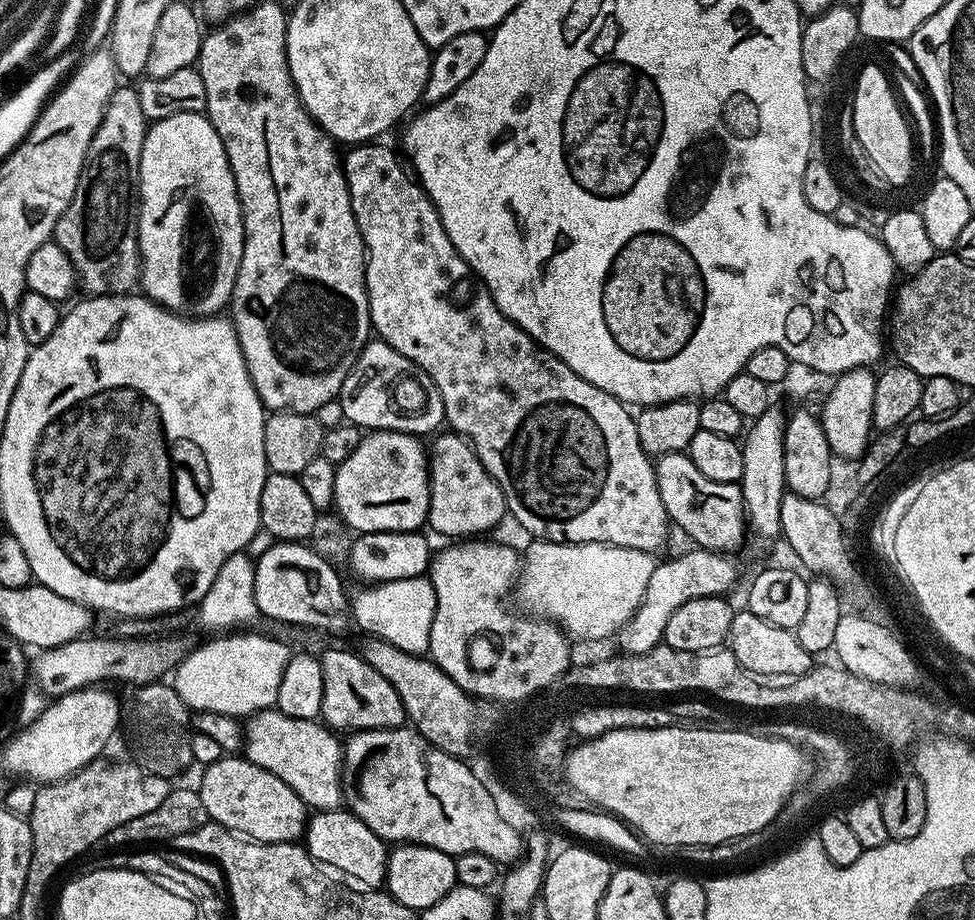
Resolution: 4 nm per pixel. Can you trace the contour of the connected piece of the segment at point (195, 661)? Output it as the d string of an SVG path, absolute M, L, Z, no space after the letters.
M240 632L237 636L220 636L217 640L208 640L201 648L196 648L187 653L184 659L176 665L174 669L174 675L176 677L170 680L173 688L176 688L178 694L182 698L182 702L185 703L186 707L192 712L200 711L216 711L218 714L233 716L237 718L247 718L252 715L253 712L260 712L264 708L273 707L278 698L278 685L282 682L282 670L286 670L286 662L290 655L290 649L283 644L280 640L275 640L272 636L259 636L256 632Z

